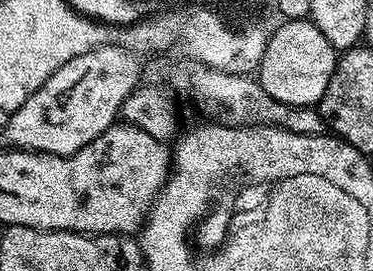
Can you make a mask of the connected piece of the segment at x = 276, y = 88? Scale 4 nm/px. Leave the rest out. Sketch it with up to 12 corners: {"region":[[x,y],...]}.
{"region":[[310,20],[270,31],[257,79],[282,104],[314,107],[337,51]]}

